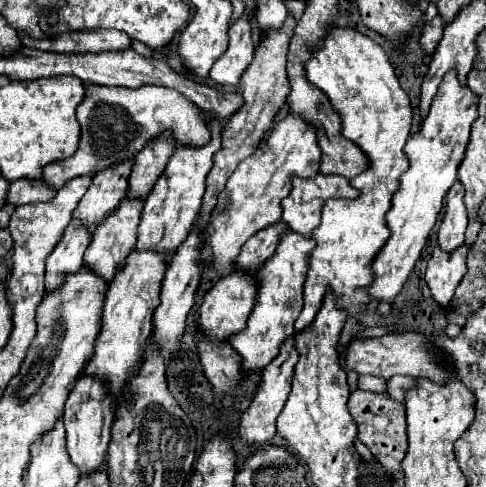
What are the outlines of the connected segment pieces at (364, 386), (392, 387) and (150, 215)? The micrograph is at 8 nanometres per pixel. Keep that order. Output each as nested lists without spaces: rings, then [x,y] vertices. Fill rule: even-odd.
[[[364,375],[360,376],[358,380],[358,387],[362,390],[382,393],[386,390],[386,380],[381,377]]]
[[[393,376],[387,380],[387,394],[391,394],[391,398],[397,398],[397,402],[403,402],[405,392],[411,390],[415,384],[417,380],[411,376]]]
[[[217,120],[209,122],[211,140],[205,146],[179,146],[175,154],[169,158],[165,172],[155,182],[149,192],[139,224],[139,240],[137,250],[159,250],[159,252],[175,252],[177,246],[187,238],[191,226],[197,220],[201,198],[205,194],[205,178],[213,168],[213,154],[221,150],[221,132],[223,126]]]

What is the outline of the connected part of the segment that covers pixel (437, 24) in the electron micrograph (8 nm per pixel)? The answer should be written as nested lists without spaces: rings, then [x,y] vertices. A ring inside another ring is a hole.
[[[435,16],[433,20],[429,20],[423,28],[423,36],[421,36],[421,46],[427,54],[433,54],[433,50],[437,48],[441,36],[443,36],[443,28],[445,28],[445,20],[441,16]]]

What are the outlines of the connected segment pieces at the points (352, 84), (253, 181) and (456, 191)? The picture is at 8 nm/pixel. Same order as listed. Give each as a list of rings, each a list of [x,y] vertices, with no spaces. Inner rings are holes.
[[[329,26],[323,48],[313,50],[305,62],[305,74],[329,96],[333,108],[341,114],[343,136],[361,146],[369,158],[369,170],[349,180],[361,190],[361,198],[329,200],[323,206],[323,220],[313,234],[317,246],[309,264],[305,306],[295,322],[295,334],[315,320],[327,290],[333,290],[337,308],[345,310],[347,316],[359,316],[367,310],[371,302],[367,286],[373,282],[371,262],[391,236],[385,214],[391,208],[391,196],[397,192],[401,174],[409,168],[403,148],[413,122],[409,96],[401,90],[385,50],[353,28]]]
[[[287,114],[287,118],[273,128],[271,136],[237,166],[225,190],[219,194],[217,206],[213,208],[211,222],[207,226],[207,242],[215,256],[213,268],[221,276],[231,272],[231,262],[235,262],[245,240],[249,240],[255,232],[281,222],[281,200],[287,198],[293,188],[291,178],[313,178],[319,172],[321,156],[317,128],[297,114]]]
[[[457,180],[445,196],[445,218],[437,234],[441,250],[453,252],[455,248],[463,246],[465,230],[467,230],[467,210],[463,204],[463,186]]]

